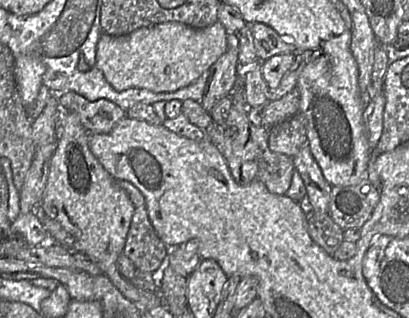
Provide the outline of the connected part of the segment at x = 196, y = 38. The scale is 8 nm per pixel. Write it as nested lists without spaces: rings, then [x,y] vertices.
[[[219,20],[206,28],[192,28],[180,22],[165,22],[142,27],[121,36],[102,32],[97,43],[96,63],[116,91],[140,88],[155,93],[167,93],[195,82],[214,65],[226,48],[227,31]]]

